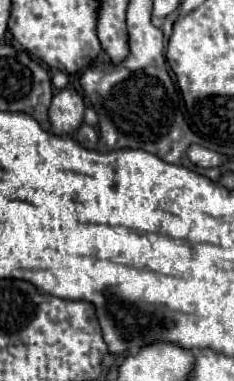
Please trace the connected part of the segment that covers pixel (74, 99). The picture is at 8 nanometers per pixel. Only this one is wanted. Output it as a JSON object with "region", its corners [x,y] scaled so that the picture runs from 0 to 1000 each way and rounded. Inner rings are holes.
{"region":[[[282,228],[248,239],[214,276],[214,323],[231,333],[231,349],[316,349],[350,328],[359,307],[359,260],[316,228]]]}

